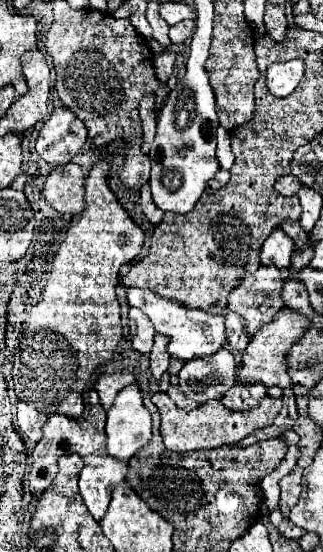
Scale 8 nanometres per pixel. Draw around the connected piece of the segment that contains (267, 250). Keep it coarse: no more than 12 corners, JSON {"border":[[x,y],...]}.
{"border":[[275,229],[261,247],[261,263],[287,269],[293,239]]}

